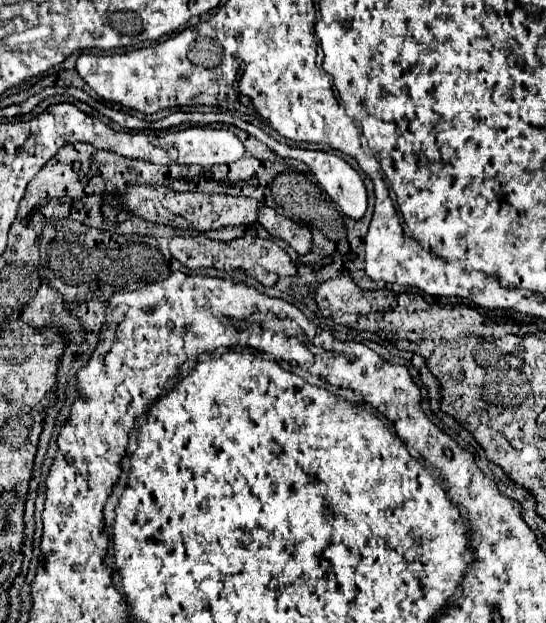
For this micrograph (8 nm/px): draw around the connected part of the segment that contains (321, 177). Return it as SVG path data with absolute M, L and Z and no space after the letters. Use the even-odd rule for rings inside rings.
M240 122L240 128L246 130L248 134L256 136L258 140L262 140L268 148L272 148L274 152L282 158L293 158L294 160L300 160L304 162L312 174L316 176L316 180L320 182L320 186L326 190L326 194L332 198L332 202L336 202L342 212L354 220L360 220L366 212L366 206L368 206L368 196L366 196L366 188L364 188L364 182L360 178L360 174L348 164L344 162L340 156L332 154L332 152L320 152L320 150L300 150L300 148L286 146L285 143L278 142L268 134L264 134L260 128L256 128L254 124L248 124L248 122Z

